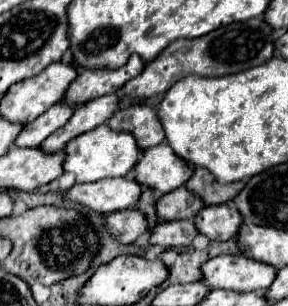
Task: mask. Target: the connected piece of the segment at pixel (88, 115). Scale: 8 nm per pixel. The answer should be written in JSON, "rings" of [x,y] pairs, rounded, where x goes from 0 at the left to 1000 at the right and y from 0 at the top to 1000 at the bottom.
{"rings":[[[410,307],[389,314],[361,314],[361,320],[333,320],[319,333],[299,333],[292,346],[271,346],[257,379],[188,438],[174,438],[139,477],[160,497],[201,497],[215,490],[250,451],[313,431],[354,405],[368,405],[396,366],[410,359]]]}

